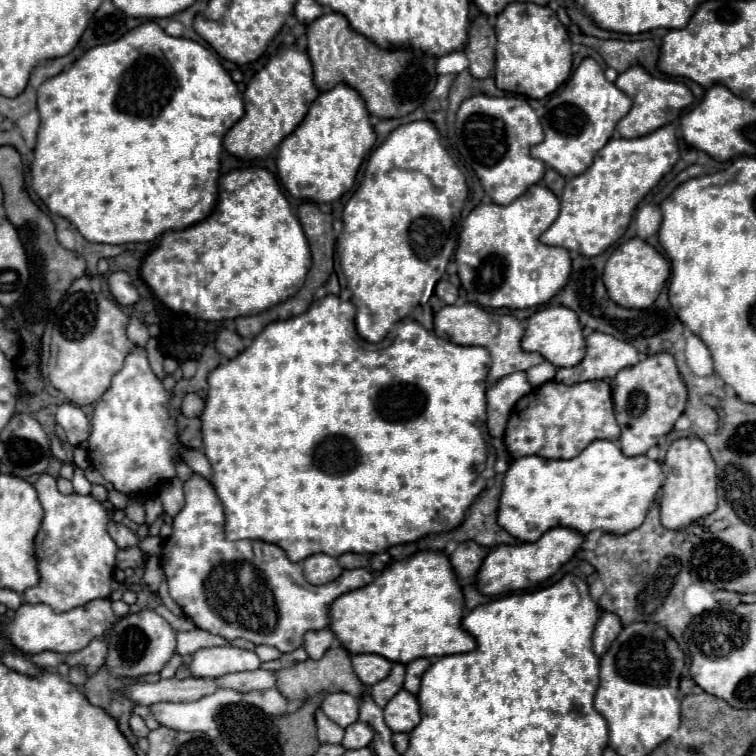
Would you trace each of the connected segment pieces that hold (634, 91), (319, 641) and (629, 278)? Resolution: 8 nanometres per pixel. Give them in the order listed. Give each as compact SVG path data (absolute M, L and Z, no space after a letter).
M630 67L628 71L620 73L616 79L616 87L620 87L620 91L624 91L632 99L632 109L628 111L628 115L624 119L620 119L620 123L616 127L618 135L624 139L644 137L664 125L672 123L694 101L690 89L684 83L652 77L642 67Z
M330 629L308 631L308 633L304 635L302 647L306 649L306 653L308 653L310 659L320 659L320 657L326 653L326 649L330 649L332 641L334 641L334 635L332 635Z
M634 237L614 249L606 267L604 267L604 285L608 297L626 309L648 309L660 295L666 279L670 275L670 263L646 241Z

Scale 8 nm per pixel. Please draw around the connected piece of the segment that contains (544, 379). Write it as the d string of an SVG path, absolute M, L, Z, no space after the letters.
M544 361L544 363L536 365L536 367L530 367L530 369L526 371L528 383L530 383L532 387L540 387L540 385L552 381L554 375L556 375L556 367L554 367L552 363L548 363L548 361Z

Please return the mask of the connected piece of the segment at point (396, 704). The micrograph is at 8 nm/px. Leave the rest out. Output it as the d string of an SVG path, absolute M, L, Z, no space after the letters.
M402 689L384 707L384 721L394 733L410 733L420 723L418 699Z

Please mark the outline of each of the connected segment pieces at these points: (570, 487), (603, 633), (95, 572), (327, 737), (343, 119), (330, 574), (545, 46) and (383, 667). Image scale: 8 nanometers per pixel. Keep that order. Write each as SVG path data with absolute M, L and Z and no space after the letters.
M600 439L590 443L578 457L566 461L552 461L544 457L518 457L510 463L504 475L502 495L498 501L498 523L520 541L538 541L552 527L568 527L582 535L590 531L604 531L610 535L624 535L644 521L650 505L662 487L662 465L650 461L646 455L626 457L614 441Z
M602 613L596 629L594 629L594 653L598 657L602 657L610 645L616 641L616 637L622 631L622 623L618 619L618 615L614 613Z
M42 473L40 479L34 483L36 491L38 491L38 499L44 507L44 521L42 521L42 527L36 535L36 553L38 553L38 575L40 575L40 581L38 585L34 587L28 587L22 597L24 597L24 603L30 603L30 605L38 605L38 603L44 603L44 605L50 605L54 613L64 613L64 611L70 611L70 609L76 609L76 607L82 607L84 603L92 601L92 599L104 599L110 595L110 583L112 583L112 575L110 571L114 569L114 559L116 559L116 551L118 551L118 545L110 539L108 531L106 531L106 523L108 523L108 515L102 507L102 503L98 503L94 497L90 495L78 495L78 493L72 493L72 495L62 495L56 487L56 479L48 473Z
M322 709L316 711L316 725L318 725L318 739L320 739L322 745L326 745L326 743L330 743L330 745L342 743L344 729L338 727L336 723L332 723L332 721L322 713Z
M338 83L334 89L320 93L320 97L310 105L310 111L304 117L304 121L296 127L296 131L292 135L288 135L280 143L278 159L276 159L278 177L290 195L312 201L312 203L330 203L352 189L356 173L358 173L364 157L374 147L374 143L376 143L376 133L370 125L370 113L366 109L364 99L350 85Z
M324 553L310 555L308 559L302 561L302 565L304 565L304 575L312 585L330 583L336 577L340 577L340 573L342 573L342 567L338 565L338 561Z
M510 3L498 15L494 30L498 37L494 68L498 89L530 99L544 99L570 77L572 43L564 25L550 7L534 3Z
M354 655L352 667L354 667L354 673L358 675L358 679L366 687L372 687L374 683L382 681L390 673L392 663L380 655Z

